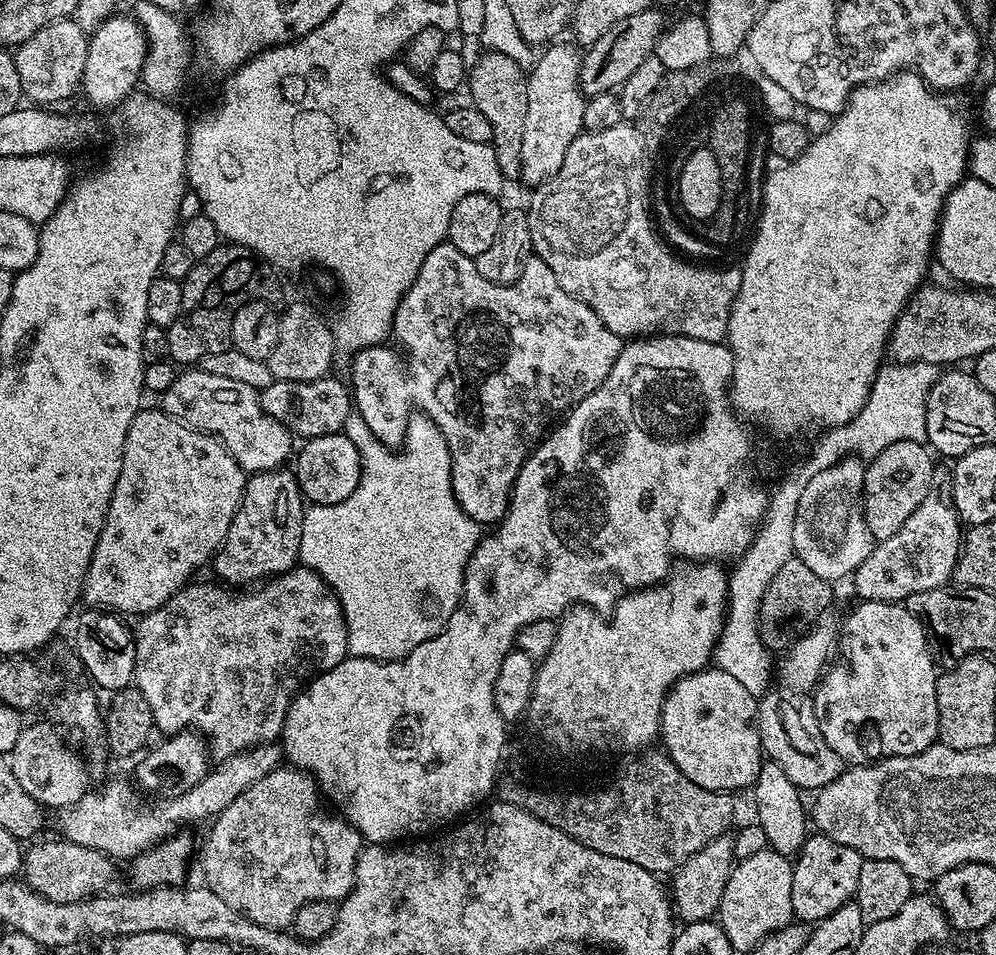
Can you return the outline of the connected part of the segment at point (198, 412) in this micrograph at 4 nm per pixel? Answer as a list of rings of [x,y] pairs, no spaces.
[[[188,366],[177,371],[174,382],[159,393],[158,400],[159,411],[173,416],[188,428],[216,437],[245,473],[282,468],[293,459],[293,433],[282,426],[282,422],[271,420],[262,410],[259,391],[242,382],[210,374],[203,366]]]

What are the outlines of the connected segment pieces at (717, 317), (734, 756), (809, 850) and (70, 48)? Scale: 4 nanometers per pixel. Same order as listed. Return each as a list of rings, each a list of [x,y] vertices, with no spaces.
[[[621,122],[610,126],[609,128],[597,128],[595,130],[585,130],[581,132],[578,138],[574,138],[574,142],[570,142],[570,150],[566,150],[566,158],[562,158],[562,166],[558,170],[558,174],[554,174],[545,184],[540,185],[531,193],[532,201],[526,204],[526,211],[528,214],[528,221],[530,222],[530,238],[532,239],[532,247],[535,255],[542,258],[542,262],[546,262],[546,266],[550,266],[550,270],[554,270],[554,278],[558,278],[558,282],[562,286],[562,290],[566,290],[570,294],[577,296],[582,302],[586,302],[586,306],[590,306],[590,310],[594,310],[594,314],[598,314],[598,318],[602,318],[602,322],[610,330],[614,330],[614,334],[618,334],[622,338],[647,338],[657,334],[666,336],[685,336],[686,338],[698,338],[706,342],[721,343],[728,335],[728,309],[732,307],[734,298],[739,294],[742,286],[742,274],[740,268],[724,268],[719,272],[716,266],[701,266],[699,263],[693,262],[691,259],[685,258],[683,255],[677,254],[665,241],[662,239],[661,233],[654,227],[654,216],[650,211],[650,189],[648,190],[648,172],[650,172],[649,165],[650,145],[642,138],[642,134],[638,134],[631,123]]]
[[[709,666],[702,672],[683,676],[664,699],[660,715],[660,736],[668,756],[698,786],[715,792],[736,794],[739,788],[751,789],[756,783],[762,763],[760,746],[760,731],[756,725],[757,697],[742,686],[732,675],[726,674],[720,668]]]
[[[809,835],[792,865],[790,902],[793,917],[797,921],[819,922],[834,914],[834,910],[838,910],[843,904],[849,903],[858,890],[858,870],[862,870],[864,861],[858,850],[842,846],[842,842],[834,842],[834,838]]]
[[[74,18],[55,20],[42,26],[42,30],[38,30],[38,34],[30,34],[30,38],[26,38],[26,42],[19,44],[14,52],[23,99],[36,106],[60,106],[56,104],[70,99],[75,92],[78,92],[86,70],[89,39],[89,33],[84,32],[82,26],[78,26],[78,22]]]

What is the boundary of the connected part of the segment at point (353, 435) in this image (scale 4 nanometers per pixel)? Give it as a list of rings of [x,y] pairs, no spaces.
[[[352,414],[344,424],[344,435],[354,442],[354,446],[360,455],[360,480],[356,488],[346,498],[337,504],[314,504],[304,509],[302,518],[302,542],[300,543],[299,563],[306,568],[313,568],[323,580],[330,585],[340,605],[344,607],[344,617],[348,627],[348,650],[353,656],[370,658],[371,660],[401,660],[408,656],[410,650],[422,646],[430,638],[434,638],[446,625],[450,614],[462,602],[464,595],[464,568],[468,565],[468,559],[474,554],[474,550],[480,545],[482,539],[481,525],[469,518],[460,508],[456,501],[456,495],[452,489],[452,459],[450,450],[444,435],[438,430],[436,423],[426,414],[416,414],[406,420],[406,427],[402,432],[404,440],[404,452],[391,452],[389,445],[383,440],[376,439],[376,436],[366,426],[366,422],[359,414]]]

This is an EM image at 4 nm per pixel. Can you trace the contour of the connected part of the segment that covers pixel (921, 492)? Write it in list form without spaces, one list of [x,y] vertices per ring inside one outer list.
[[[911,440],[894,442],[867,461],[864,470],[862,507],[864,521],[873,541],[879,542],[890,538],[890,534],[896,534],[902,522],[906,522],[906,518],[910,518],[910,514],[918,510],[918,502],[922,502],[922,498],[928,496],[933,487],[931,455],[933,456],[933,453],[921,441]]]

